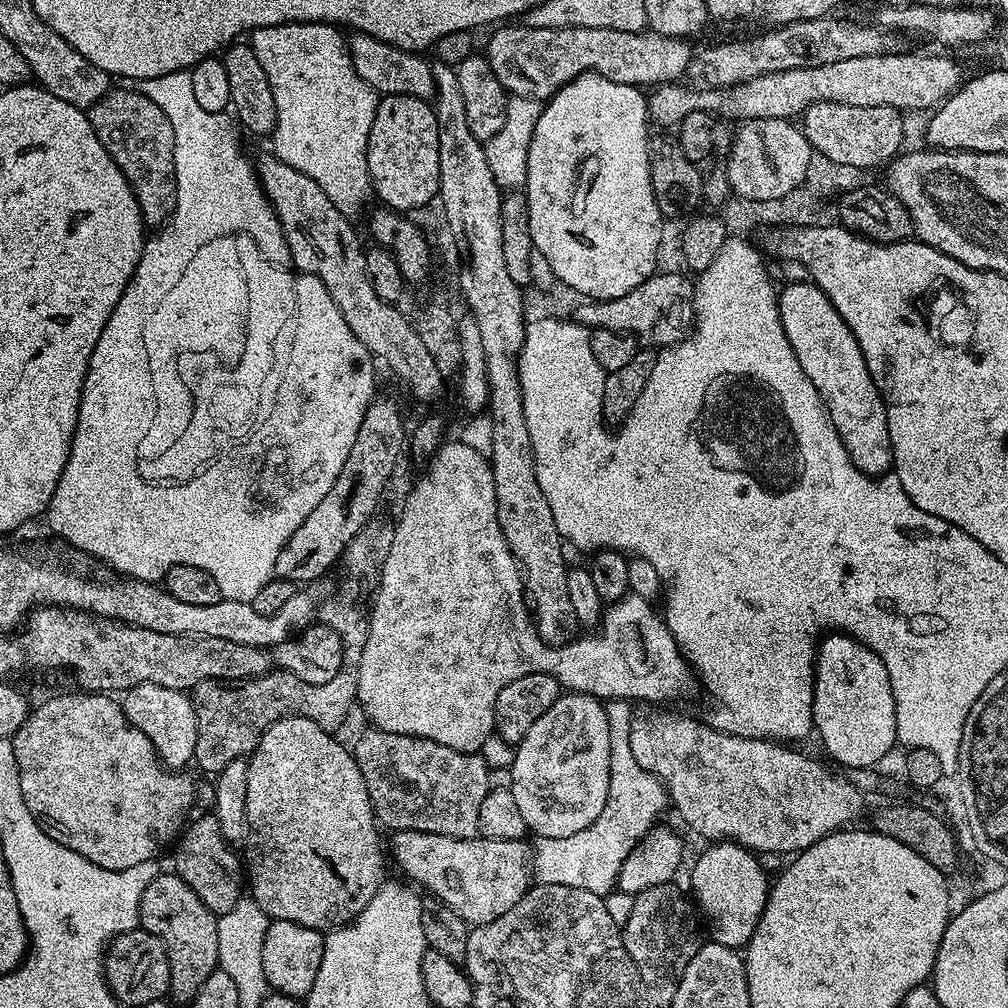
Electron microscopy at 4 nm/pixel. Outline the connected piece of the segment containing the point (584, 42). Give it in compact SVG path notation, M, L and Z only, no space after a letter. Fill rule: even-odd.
M512 22L493 32L496 33L488 40L486 55L494 78L498 78L512 96L529 96L531 100L541 102L584 72L596 72L602 78L610 78L610 82L637 86L676 82L687 73L694 55L693 49L688 49L681 37L663 36L651 30L525 28Z

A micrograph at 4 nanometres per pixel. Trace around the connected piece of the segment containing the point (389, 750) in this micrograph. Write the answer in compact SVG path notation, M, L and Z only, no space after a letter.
M369 727L367 731L357 738L354 755L370 794L372 810L385 829L388 827L392 832L418 830L426 834L446 834L459 840L470 840L477 835L478 809L482 806L482 798L486 798L488 793L490 771L490 764L483 760L480 752L450 750L450 746L430 742L421 736L390 734L380 728Z

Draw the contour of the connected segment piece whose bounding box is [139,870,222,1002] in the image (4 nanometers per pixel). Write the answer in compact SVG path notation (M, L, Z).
M168 870L168 873L158 874L150 886L146 886L146 894L142 894L140 903L139 927L144 931L154 934L166 946L166 954L170 962L170 978L172 987L170 996L173 1001L184 1000L190 1002L198 990L202 990L202 982L212 972L217 971L220 960L220 925L218 918L182 882L175 871Z

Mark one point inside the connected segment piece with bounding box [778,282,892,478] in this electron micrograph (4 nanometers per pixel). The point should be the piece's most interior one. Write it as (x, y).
(825, 347)

